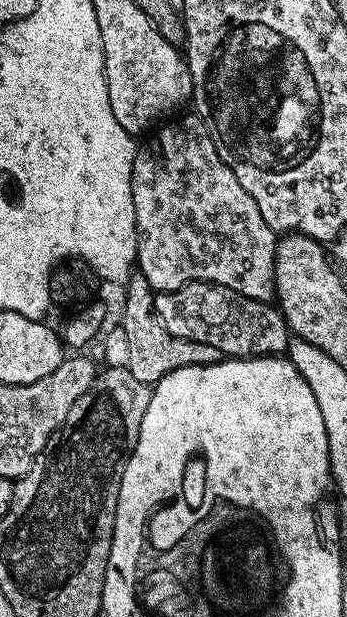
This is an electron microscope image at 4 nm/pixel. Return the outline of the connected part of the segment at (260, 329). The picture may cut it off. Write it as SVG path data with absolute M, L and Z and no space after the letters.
M189 282L179 290L155 293L154 311L172 336L208 344L224 356L282 356L288 350L288 327L273 305L257 302L220 284Z

